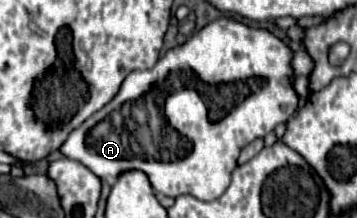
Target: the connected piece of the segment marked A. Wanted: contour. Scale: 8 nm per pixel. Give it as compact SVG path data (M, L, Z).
M222 16L194 32L184 44L168 50L154 68L130 72L118 96L74 130L60 152L88 166L98 178L116 178L118 172L136 168L148 174L156 192L172 198L190 194L212 202L230 186L240 150L256 138L266 138L268 132L296 112L298 94L294 90L292 56L290 46L266 28L252 28Z

